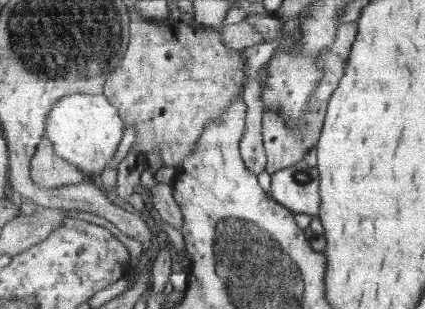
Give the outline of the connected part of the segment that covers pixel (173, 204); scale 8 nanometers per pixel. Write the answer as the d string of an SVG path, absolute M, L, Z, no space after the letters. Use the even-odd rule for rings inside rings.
M162 181L151 188L150 203L168 225L182 231L184 217L174 197L174 187Z

